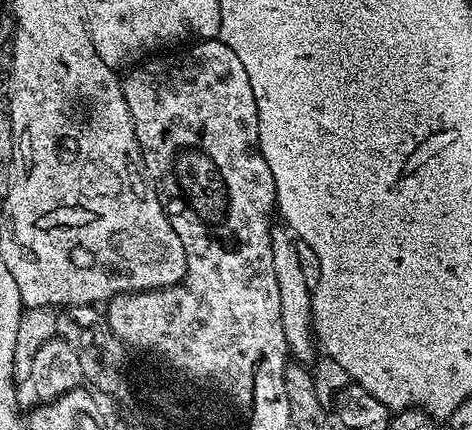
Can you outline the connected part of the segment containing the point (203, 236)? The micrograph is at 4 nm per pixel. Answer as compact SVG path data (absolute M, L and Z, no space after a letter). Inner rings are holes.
M215 38L194 42L176 53L165 53L160 57L146 58L134 67L137 68L129 76L124 76L121 85L123 97L127 101L127 109L131 109L131 121L135 129L135 137L139 141L143 153L145 173L149 176L153 186L156 187L163 209L167 213L175 233L179 233L179 241L183 241L187 269L181 281L173 287L167 287L160 291L126 293L110 299L107 304L107 316L111 329L114 333L121 335L123 339L127 339L128 342L138 346L153 347L153 350L161 351L162 355L168 355L173 363L181 365L181 363L185 363L185 355L191 357L189 341L193 343L193 323L209 321L209 315L231 315L233 311L253 311L249 315L269 315L269 351L273 351L273 347L277 347L277 351L281 351L281 355L289 359L289 346L283 337L283 317L279 317L279 285L275 281L275 264L271 262L271 233L269 232L271 220L269 218L275 215L277 205L275 177L271 177L271 169L267 169L267 161L257 147L259 117L255 109L255 93L251 93L251 81L247 81L247 69L243 69L243 61L239 61L239 57L235 57L235 53L231 53L229 46L221 42L220 38Z

